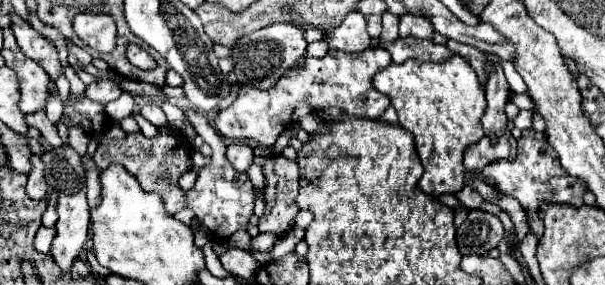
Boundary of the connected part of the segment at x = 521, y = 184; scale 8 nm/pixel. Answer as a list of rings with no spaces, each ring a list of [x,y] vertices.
[[[533,129],[523,131],[523,135],[519,137],[519,141],[517,141],[517,159],[493,161],[493,163],[485,165],[481,169],[481,173],[467,171],[465,179],[479,179],[479,181],[491,179],[495,183],[495,189],[515,197],[521,203],[521,207],[527,211],[529,229],[531,229],[531,233],[535,233],[535,237],[541,237],[541,233],[543,233],[543,221],[537,215],[541,201],[567,203],[567,205],[579,207],[579,205],[583,205],[583,191],[587,189],[585,181],[581,181],[581,179],[569,175],[565,169],[561,169],[561,163],[557,161],[557,153],[553,153],[553,149],[549,149],[549,143],[545,141],[545,135],[537,133]]]

